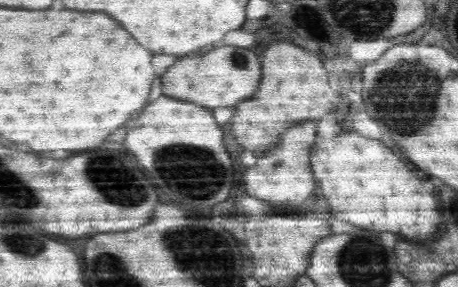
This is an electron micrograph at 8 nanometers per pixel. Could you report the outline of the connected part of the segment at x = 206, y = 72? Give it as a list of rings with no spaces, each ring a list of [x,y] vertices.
[[[222,47],[202,57],[192,55],[192,59],[184,57],[176,61],[176,65],[162,75],[162,89],[168,97],[194,101],[202,107],[232,107],[254,97],[254,93],[260,89],[262,75],[262,61],[254,51],[242,47]]]

